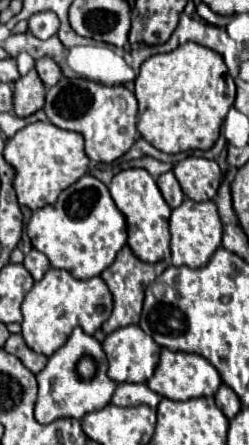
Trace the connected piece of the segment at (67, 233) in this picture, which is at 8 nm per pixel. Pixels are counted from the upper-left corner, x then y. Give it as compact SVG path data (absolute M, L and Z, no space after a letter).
M84 175L74 185L64 189L56 205L46 205L34 211L26 231L34 249L44 253L52 267L66 269L78 279L100 275L112 265L116 253L126 245L128 239L124 215L110 197L108 187L92 175Z

